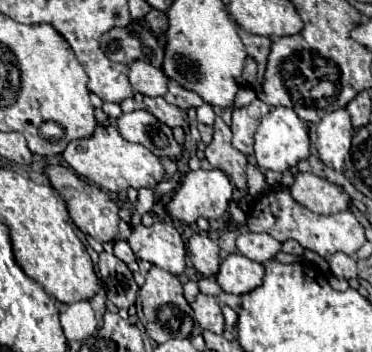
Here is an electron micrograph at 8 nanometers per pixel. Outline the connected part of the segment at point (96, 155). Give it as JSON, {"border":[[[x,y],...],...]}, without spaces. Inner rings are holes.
{"border":[[[98,124],[94,134],[90,138],[82,140],[70,140],[66,146],[62,158],[68,162],[68,166],[84,176],[88,182],[106,188],[110,192],[122,192],[126,188],[154,188],[154,184],[162,182],[164,168],[160,160],[146,150],[142,144],[126,142],[120,132],[114,126],[102,126]]]}

